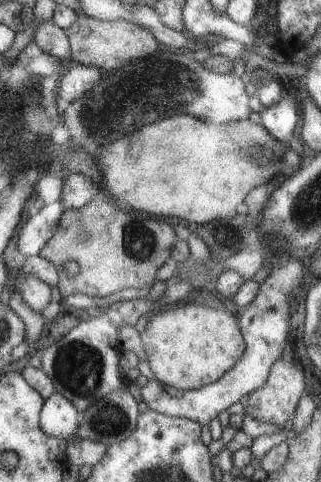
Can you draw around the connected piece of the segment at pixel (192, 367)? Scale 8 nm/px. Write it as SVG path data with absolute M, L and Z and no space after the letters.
M185 302L182 306L162 308L150 314L149 322L139 333L139 340L151 374L161 384L169 385L178 390L196 389L219 380L241 358L244 342L238 327L236 312L215 310L201 304Z

